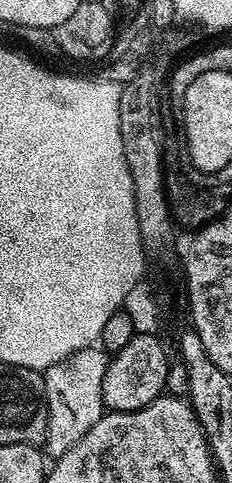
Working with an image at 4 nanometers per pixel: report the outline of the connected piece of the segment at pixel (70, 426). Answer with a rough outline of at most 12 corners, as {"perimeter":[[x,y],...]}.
{"perimeter":[[85,347],[45,371],[44,451],[57,460],[104,414],[111,356]]}

